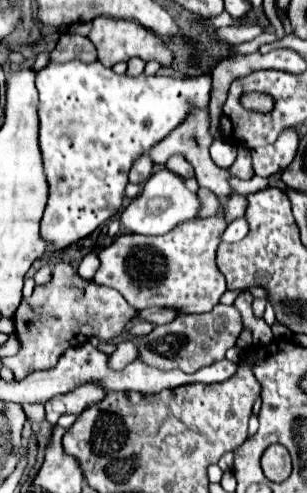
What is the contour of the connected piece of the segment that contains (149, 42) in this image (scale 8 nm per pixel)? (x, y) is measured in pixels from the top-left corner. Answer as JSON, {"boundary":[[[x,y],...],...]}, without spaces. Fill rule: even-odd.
{"boundary":[[[95,17],[93,19],[93,31],[89,33],[89,39],[93,41],[93,45],[97,47],[97,57],[103,65],[113,67],[119,61],[129,61],[131,57],[141,57],[145,61],[159,61],[163,67],[169,67],[173,61],[173,53],[163,47],[161,39],[157,35],[153,35],[151,31],[147,31],[145,27],[141,27],[135,21],[119,21],[119,19],[109,19],[109,17]]]}

